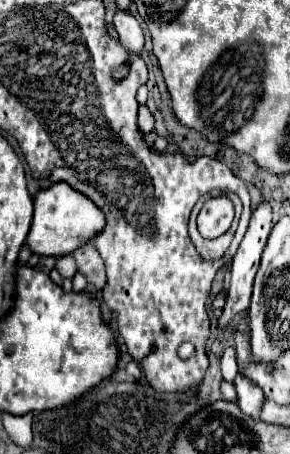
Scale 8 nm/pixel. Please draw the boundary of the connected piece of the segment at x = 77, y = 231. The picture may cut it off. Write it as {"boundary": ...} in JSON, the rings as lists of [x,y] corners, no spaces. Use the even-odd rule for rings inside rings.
{"boundary":[[[56,182],[46,190],[40,190],[34,198],[34,220],[28,234],[28,248],[38,256],[66,256],[72,254],[74,248],[80,248],[88,240],[92,240],[106,226],[104,212],[78,190],[68,186],[66,182]]]}

